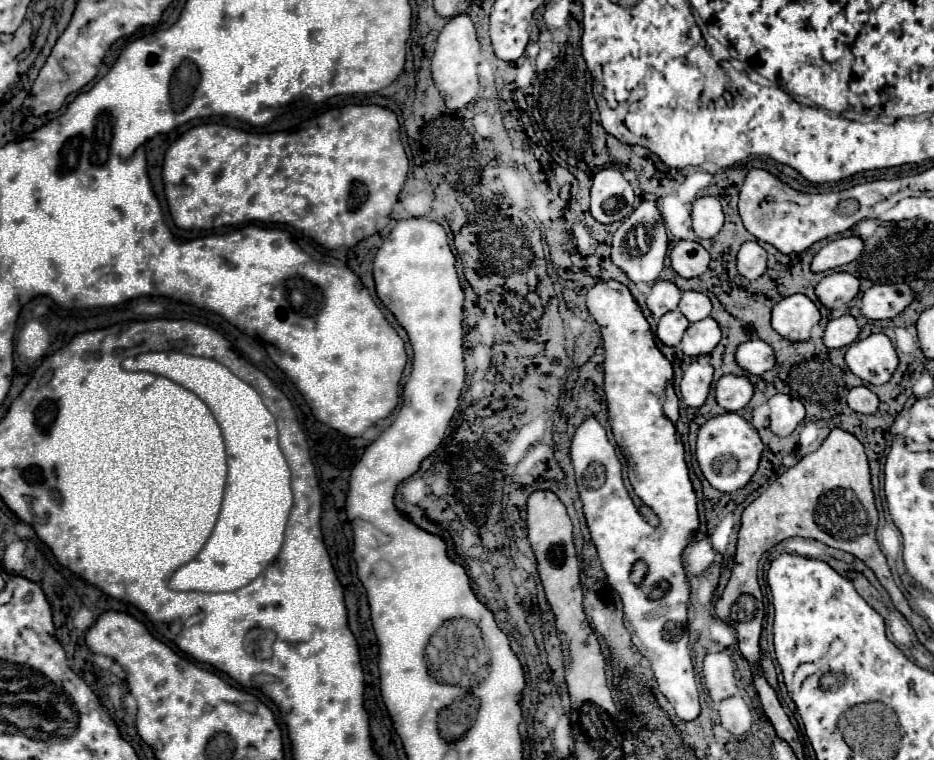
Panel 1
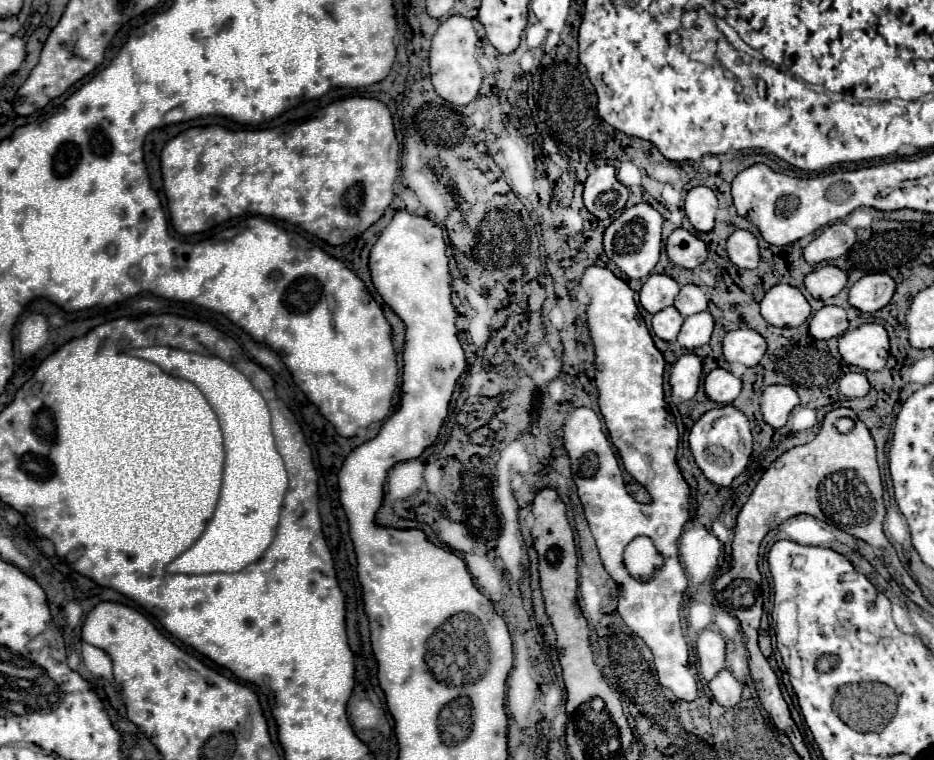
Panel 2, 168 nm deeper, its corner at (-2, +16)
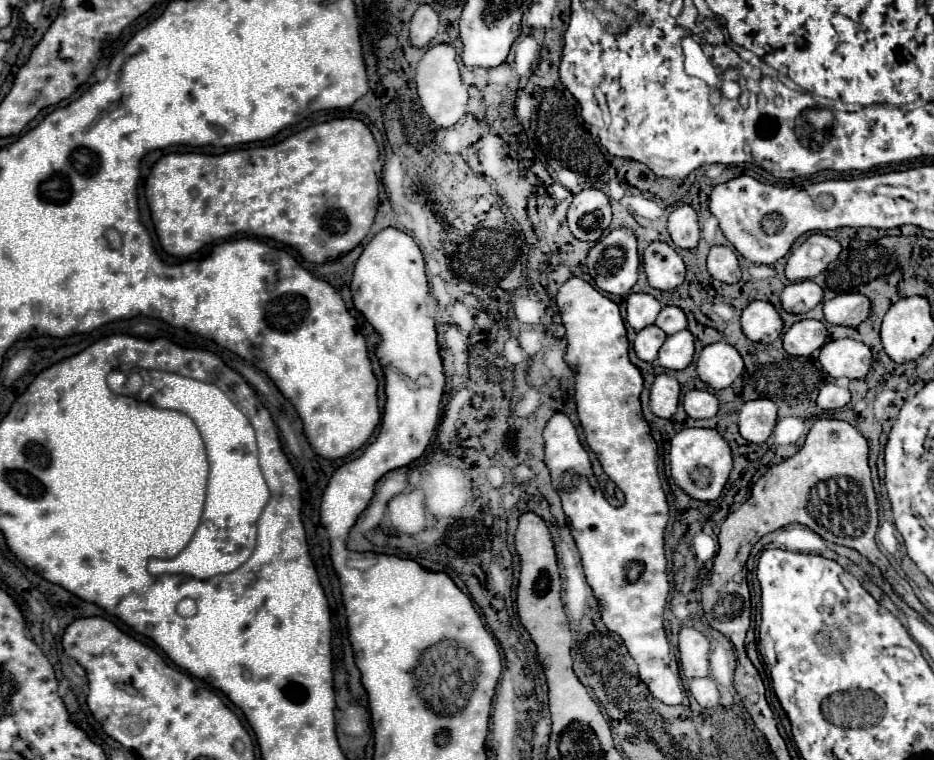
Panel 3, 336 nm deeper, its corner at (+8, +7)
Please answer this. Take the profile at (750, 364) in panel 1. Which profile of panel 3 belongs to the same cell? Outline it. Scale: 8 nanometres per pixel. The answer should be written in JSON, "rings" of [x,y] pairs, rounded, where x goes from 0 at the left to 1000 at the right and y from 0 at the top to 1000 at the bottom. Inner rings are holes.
{"rings":[[[763,451],[753,457],[744,488],[753,504],[770,514],[781,509],[796,488],[796,472],[787,457],[778,451]]]}

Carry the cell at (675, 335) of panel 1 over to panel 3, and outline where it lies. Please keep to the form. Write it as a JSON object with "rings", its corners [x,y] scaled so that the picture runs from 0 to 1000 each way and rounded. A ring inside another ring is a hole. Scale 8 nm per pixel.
{"rings":[[[697,428],[697,430],[688,433],[688,436],[684,436],[682,443],[680,443],[680,449],[678,449],[680,467],[682,467],[686,475],[693,475],[693,478],[701,475],[706,459],[708,459],[708,454],[710,454],[710,449],[712,449],[712,443],[714,443],[714,441],[712,441],[706,430],[701,430],[701,428]]]}

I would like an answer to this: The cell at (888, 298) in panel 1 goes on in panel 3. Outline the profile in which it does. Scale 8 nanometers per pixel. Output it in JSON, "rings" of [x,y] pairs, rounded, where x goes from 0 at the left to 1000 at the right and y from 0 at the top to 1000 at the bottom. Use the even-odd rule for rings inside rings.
{"rings":[[[903,386],[881,399],[881,414],[890,428],[918,430],[930,414],[930,393],[918,386]]]}

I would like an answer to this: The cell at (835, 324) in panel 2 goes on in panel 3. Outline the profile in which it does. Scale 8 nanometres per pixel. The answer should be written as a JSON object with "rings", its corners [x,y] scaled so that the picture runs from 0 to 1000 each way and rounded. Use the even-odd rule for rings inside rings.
{"rings":[[[860,420],[849,425],[838,441],[838,459],[845,467],[868,467],[870,462],[879,459],[879,454],[885,446],[883,428],[879,422]]]}

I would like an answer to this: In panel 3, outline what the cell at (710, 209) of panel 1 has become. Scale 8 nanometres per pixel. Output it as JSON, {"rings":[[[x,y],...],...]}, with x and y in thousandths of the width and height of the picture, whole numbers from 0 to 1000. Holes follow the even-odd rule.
{"rings":[[[731,270],[725,272],[716,280],[714,301],[718,309],[721,322],[729,328],[744,328],[748,320],[748,293],[746,293],[746,280],[742,272]]]}

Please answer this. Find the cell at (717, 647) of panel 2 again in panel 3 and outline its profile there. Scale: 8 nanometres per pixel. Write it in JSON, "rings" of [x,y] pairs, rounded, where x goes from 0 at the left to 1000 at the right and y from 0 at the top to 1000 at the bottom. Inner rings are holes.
{"rings":[[[729,825],[727,870],[736,893],[759,888],[759,843],[751,830],[742,825]]]}

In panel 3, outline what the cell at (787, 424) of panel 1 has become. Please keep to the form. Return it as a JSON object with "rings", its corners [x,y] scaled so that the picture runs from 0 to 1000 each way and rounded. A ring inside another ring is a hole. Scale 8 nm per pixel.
{"rings":[[[823,525],[800,528],[791,541],[791,570],[802,583],[817,583],[825,572],[832,551],[832,533]]]}

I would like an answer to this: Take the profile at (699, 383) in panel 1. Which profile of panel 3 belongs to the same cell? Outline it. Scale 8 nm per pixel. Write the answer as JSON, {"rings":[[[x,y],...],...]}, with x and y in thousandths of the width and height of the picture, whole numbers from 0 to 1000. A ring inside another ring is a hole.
{"rings":[[[708,491],[701,496],[695,512],[695,538],[708,549],[716,551],[727,530],[727,504],[716,491]]]}

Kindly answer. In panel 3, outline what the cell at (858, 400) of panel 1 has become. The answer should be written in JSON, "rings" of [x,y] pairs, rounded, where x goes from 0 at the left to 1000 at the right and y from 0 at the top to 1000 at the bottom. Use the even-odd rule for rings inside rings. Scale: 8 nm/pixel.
{"rings":[[[885,504],[879,509],[879,514],[875,520],[875,533],[879,538],[900,538],[909,530],[909,525],[911,525],[909,512],[903,512],[894,504]]]}

